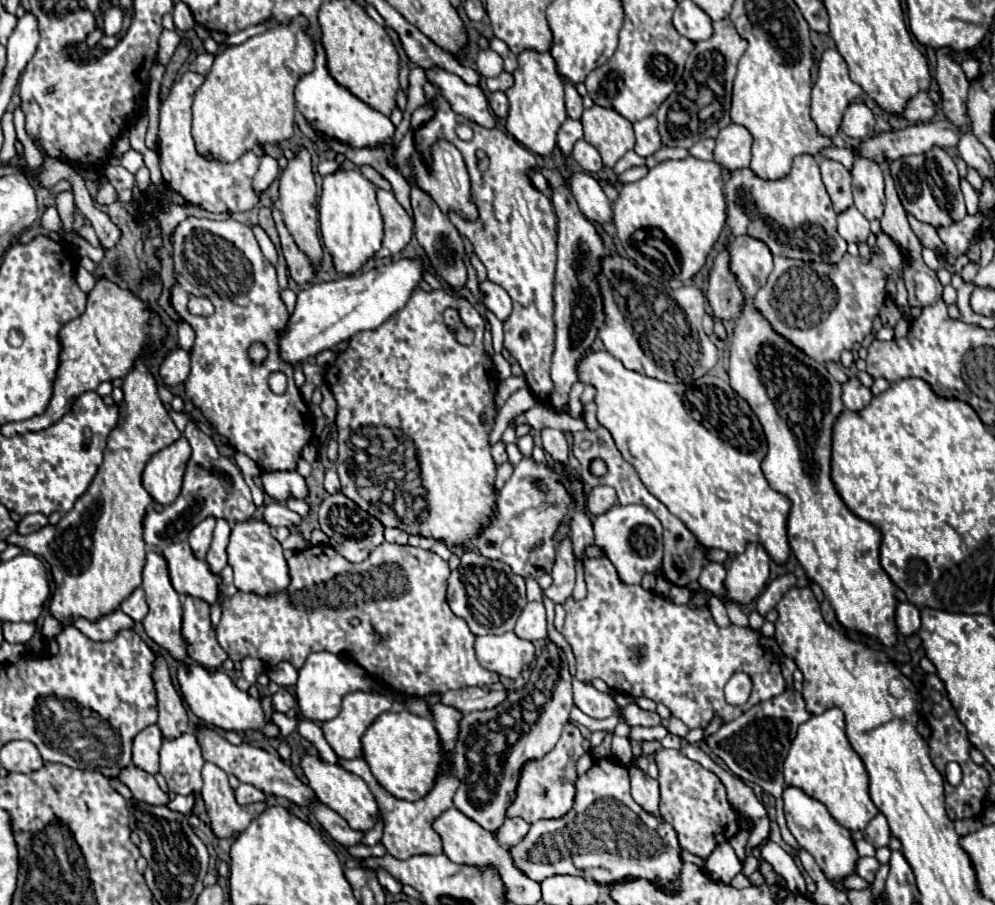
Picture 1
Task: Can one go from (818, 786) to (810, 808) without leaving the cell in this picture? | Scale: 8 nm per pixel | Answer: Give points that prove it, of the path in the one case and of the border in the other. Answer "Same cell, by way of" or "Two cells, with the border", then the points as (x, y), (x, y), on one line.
Two cells, with the border (786, 785), (798, 787), (809, 797), (813, 797), (813, 799), (823, 803), (831, 817), (839, 825), (842, 825), (851, 832)

